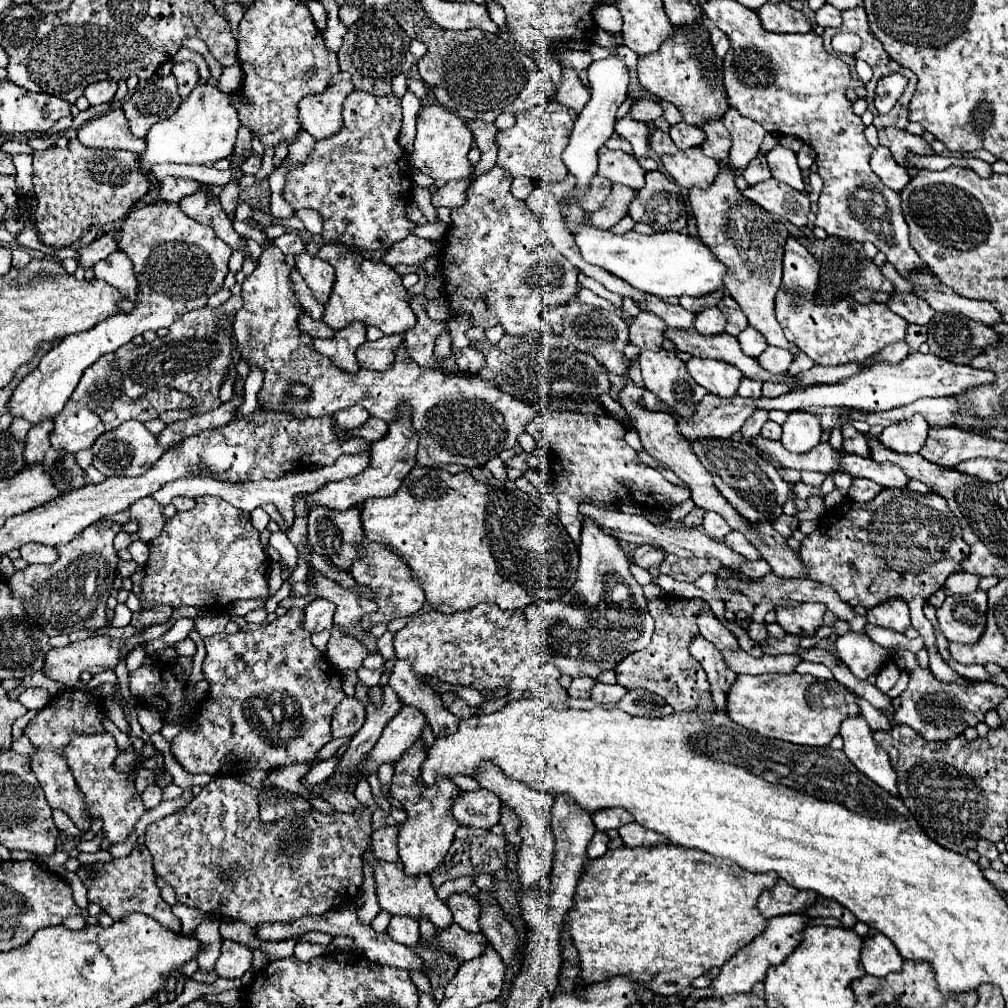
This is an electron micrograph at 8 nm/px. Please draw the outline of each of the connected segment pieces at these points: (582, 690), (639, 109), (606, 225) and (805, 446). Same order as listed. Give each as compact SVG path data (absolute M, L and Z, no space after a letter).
M573 677L571 687L567 689L567 693L571 697L581 697L581 699L589 699L591 695L591 687L595 685L595 681L591 677Z
M639 99L633 107L631 107L631 111L629 111L629 115L635 119L635 121L643 121L643 123L651 123L653 119L657 119L657 117L661 117L661 107L659 107L659 103L657 101L651 101L651 99Z
M613 185L611 197L607 197L603 209L589 213L589 223L599 229L611 229L617 221L621 221L627 215L635 195L637 195L635 189L629 189L625 185Z
M793 411L783 423L783 435L779 441L791 453L807 453L819 443L819 439L821 439L819 417L807 411Z

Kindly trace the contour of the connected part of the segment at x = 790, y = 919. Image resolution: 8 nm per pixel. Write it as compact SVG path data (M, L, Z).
M781 915L781 917L773 917L769 919L767 929L755 937L755 941L751 941L749 945L745 945L743 949L739 949L723 967L721 973L711 981L711 991L713 997L723 997L723 995L735 995L735 993L749 993L751 985L757 981L763 981L767 975L767 967L771 965L779 965L779 961L785 961L785 957L795 951L795 945L799 945L801 939L801 931L807 925L807 917L805 915Z

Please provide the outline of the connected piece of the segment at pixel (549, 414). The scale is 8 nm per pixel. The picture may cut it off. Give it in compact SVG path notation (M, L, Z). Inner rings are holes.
M541 411L527 427L527 433L533 435L533 439L537 441L537 455L541 457L541 467L545 467L545 471L553 477L555 485L557 485L557 501L559 501L559 521L561 525L567 529L568 535L574 541L576 546L580 544L580 536L582 531L582 523L578 519L579 503L589 497L595 501L603 501L603 503L616 504L621 498L621 491L626 491L627 495L633 495L633 501L639 503L638 497L641 497L641 505L651 505L651 499L655 501L673 501L673 503L681 503L685 499L689 499L689 491L687 487L679 487L669 483L667 479L663 479L663 475L653 469L647 467L645 463L639 461L635 449L631 449L623 435L625 435L625 427L623 423L619 423L617 419L613 419L611 415L603 415L603 417L585 417L579 413L555 413L555 411Z

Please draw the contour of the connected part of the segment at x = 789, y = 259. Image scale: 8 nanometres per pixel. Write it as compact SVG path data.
M793 237L785 243L783 255L783 283L777 293L775 311L787 341L795 343L805 351L817 365L843 365L849 361L865 361L873 353L881 351L885 345L905 339L907 321L895 315L887 305L871 303L861 305L853 299L839 303L817 303L813 297L817 293L819 263L817 259Z

